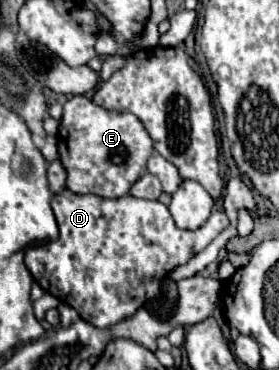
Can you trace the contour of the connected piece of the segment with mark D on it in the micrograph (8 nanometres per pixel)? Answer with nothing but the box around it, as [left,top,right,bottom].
[27,190,229,328]

